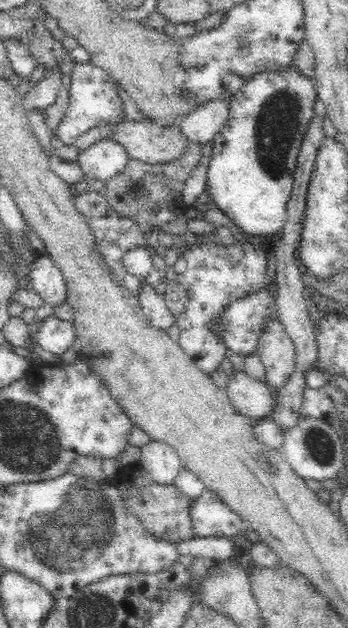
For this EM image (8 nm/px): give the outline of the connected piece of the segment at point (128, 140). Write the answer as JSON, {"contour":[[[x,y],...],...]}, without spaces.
{"contour":[[[126,118],[120,125],[115,126],[109,139],[121,143],[130,160],[152,165],[180,159],[192,143],[183,134],[179,124],[173,128],[165,128],[151,119],[138,122]]]}

